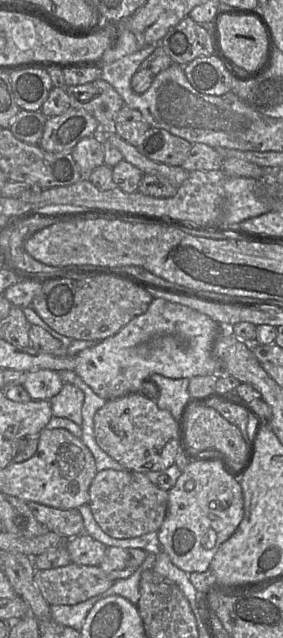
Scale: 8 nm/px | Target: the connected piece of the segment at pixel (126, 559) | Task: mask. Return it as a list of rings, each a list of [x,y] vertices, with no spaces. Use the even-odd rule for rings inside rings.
[[[107,547],[100,567],[114,582],[126,579],[141,566],[147,554],[140,548]]]

